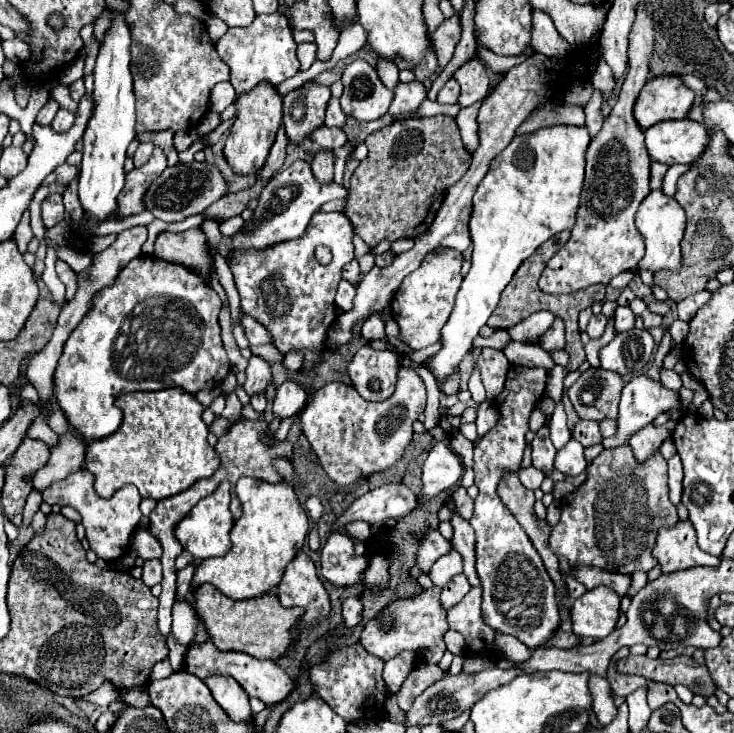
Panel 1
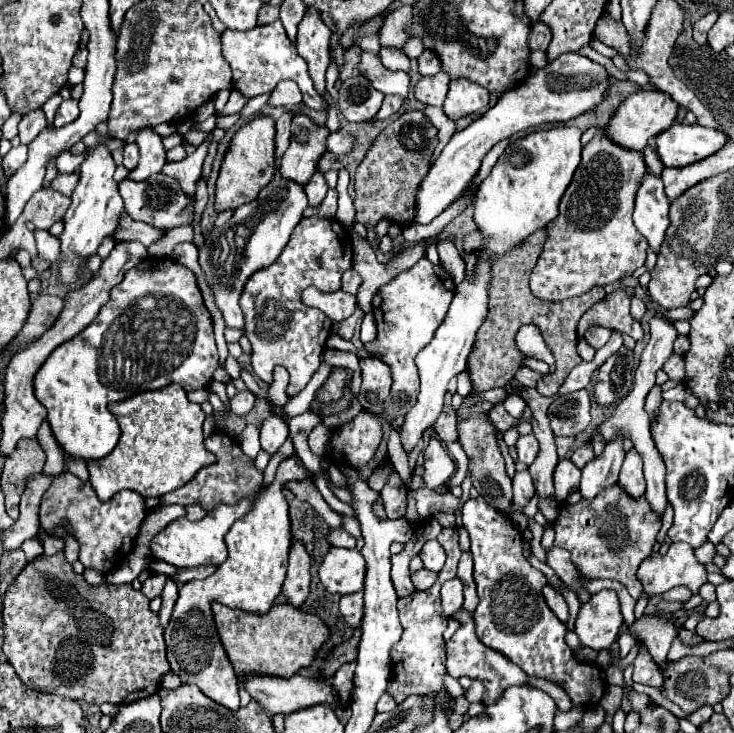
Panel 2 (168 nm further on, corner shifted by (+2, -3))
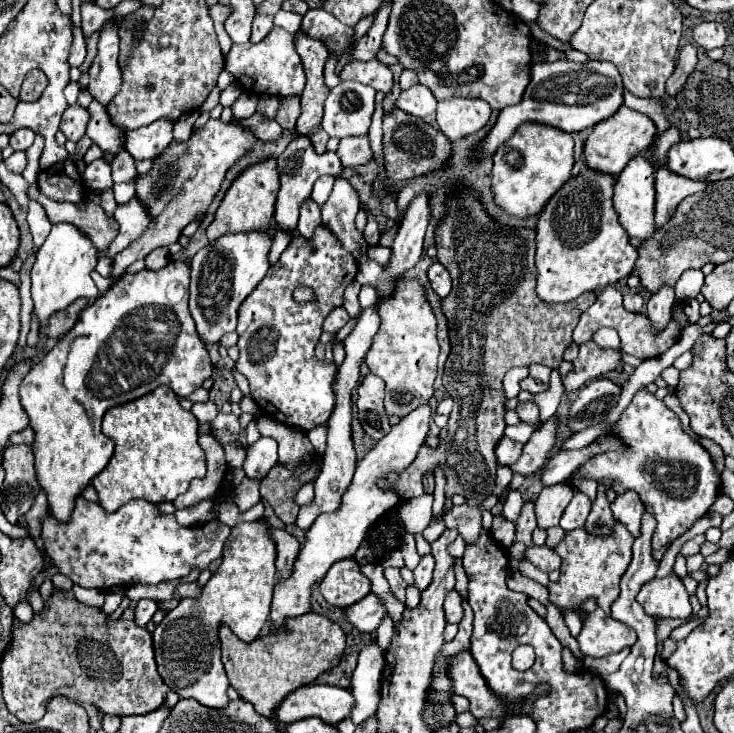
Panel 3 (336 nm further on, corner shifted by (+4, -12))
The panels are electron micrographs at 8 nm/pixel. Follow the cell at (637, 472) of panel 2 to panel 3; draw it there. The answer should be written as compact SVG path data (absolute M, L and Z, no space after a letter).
M624 492L624 496L618 496L612 504L612 514L614 518L628 528L628 532L638 538L640 536L640 522L644 514L644 506L640 504L640 498L636 492Z

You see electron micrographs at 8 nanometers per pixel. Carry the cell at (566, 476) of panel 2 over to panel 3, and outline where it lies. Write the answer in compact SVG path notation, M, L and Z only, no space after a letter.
M554 484L552 488L544 488L534 502L538 528L548 530L550 526L558 526L558 520L568 500L572 500L572 496L574 496L574 490L568 488L568 484Z

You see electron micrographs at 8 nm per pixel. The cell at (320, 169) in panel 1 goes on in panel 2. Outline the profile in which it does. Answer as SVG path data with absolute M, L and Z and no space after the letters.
M316 171L316 173L312 175L312 179L306 183L304 191L306 191L306 195L308 195L308 203L310 203L310 205L322 203L322 199L326 197L326 191L328 191L324 173L322 173L322 171Z

